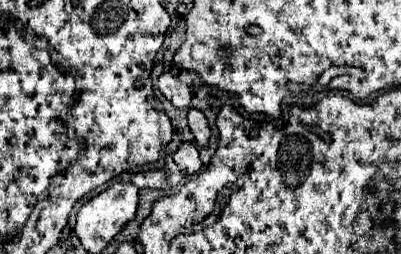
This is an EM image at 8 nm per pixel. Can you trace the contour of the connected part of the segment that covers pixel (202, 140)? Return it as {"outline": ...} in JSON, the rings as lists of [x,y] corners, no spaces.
{"outline":[[[190,109],[188,111],[188,125],[190,125],[190,131],[194,135],[196,145],[206,147],[208,141],[210,141],[210,127],[208,127],[208,121],[206,121],[204,113],[198,111],[198,109]]]}

